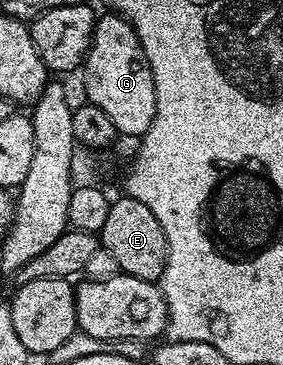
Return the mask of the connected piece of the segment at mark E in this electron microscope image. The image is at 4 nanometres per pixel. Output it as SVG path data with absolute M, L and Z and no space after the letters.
M125 194L119 196L119 200L115 199L108 210L108 218L100 233L101 247L106 248L108 254L112 254L112 258L116 258L119 269L125 275L135 276L147 282L161 281L166 265L164 226L160 226L160 222L156 222L156 214L152 214L152 210L148 210L148 206L144 206L144 202L136 202L136 198Z

